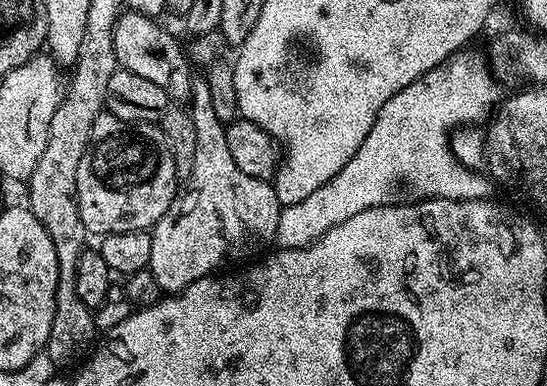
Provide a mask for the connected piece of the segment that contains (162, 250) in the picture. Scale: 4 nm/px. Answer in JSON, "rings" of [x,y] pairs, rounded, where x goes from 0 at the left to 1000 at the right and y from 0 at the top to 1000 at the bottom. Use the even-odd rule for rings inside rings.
{"rings":[[[366,199],[353,202],[347,285],[355,313],[355,365],[358,368],[355,438],[347,438],[347,459],[335,477],[333,492],[274,598],[278,632],[269,697],[278,702],[294,756],[300,759],[338,754],[355,728],[382,720],[389,707],[400,705],[404,699],[400,692],[415,671],[455,668],[453,674],[459,674],[488,653],[494,635],[505,627],[508,562],[516,534],[505,508],[505,487],[492,466],[457,459],[442,448],[435,427],[428,427],[428,407],[420,396],[420,383],[413,378],[411,311],[402,308],[399,293],[391,293],[388,280],[382,207],[377,210]]]}

